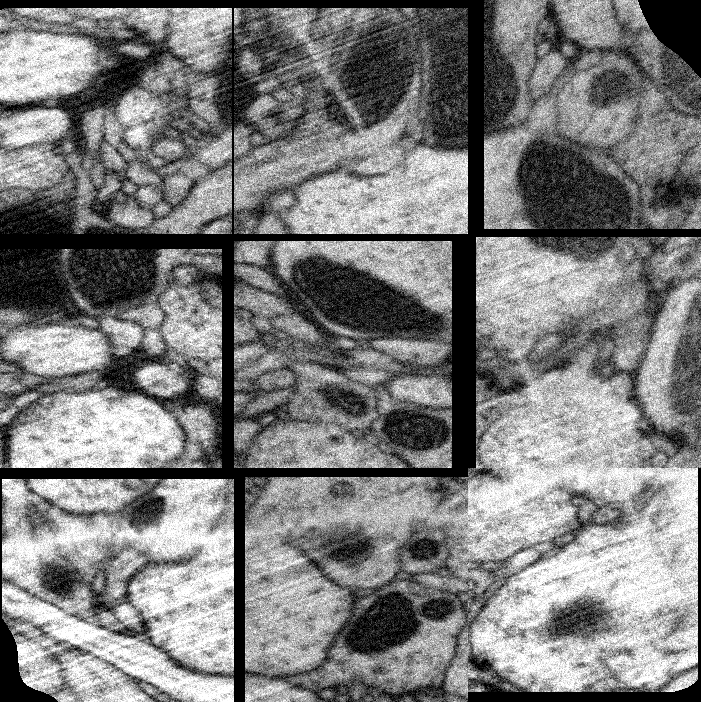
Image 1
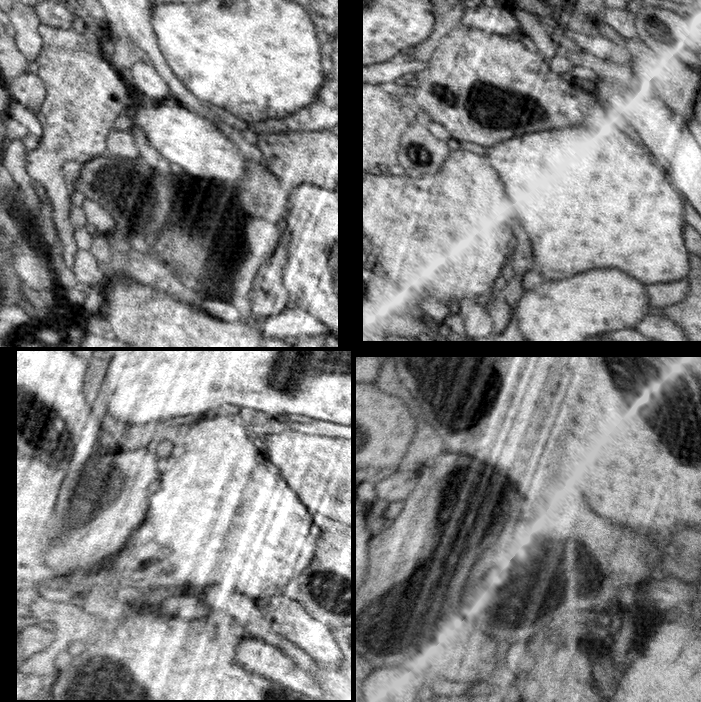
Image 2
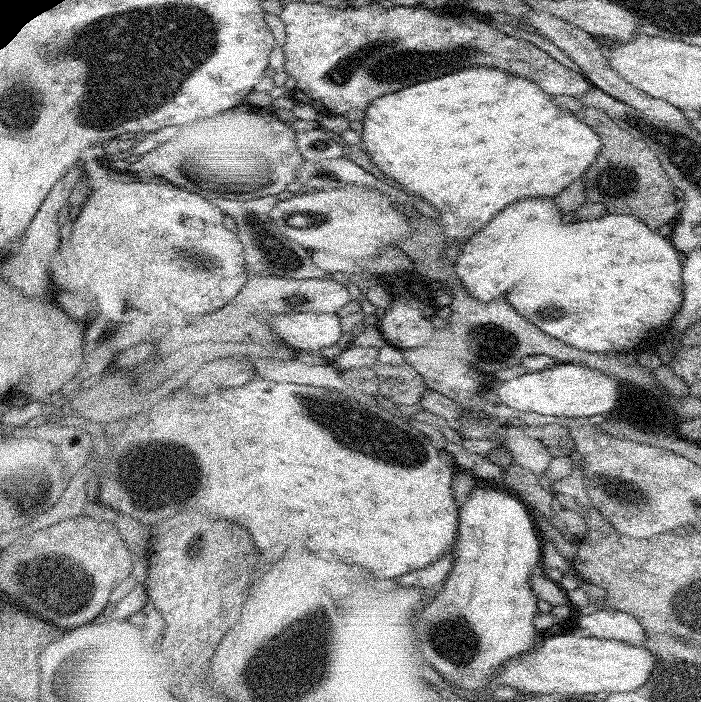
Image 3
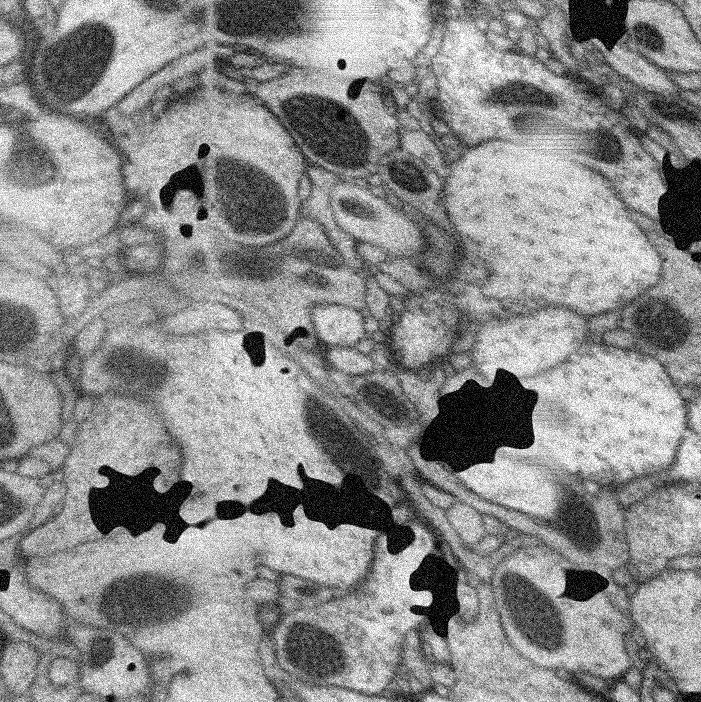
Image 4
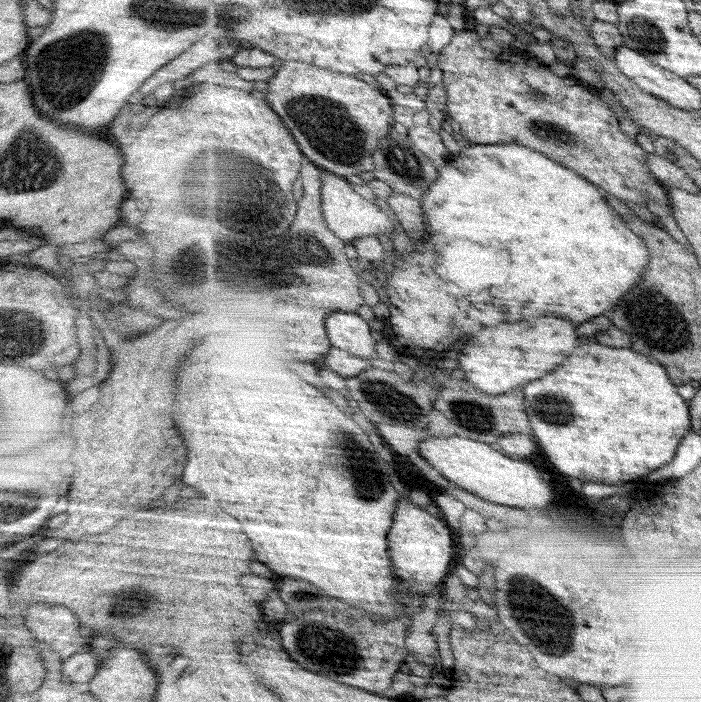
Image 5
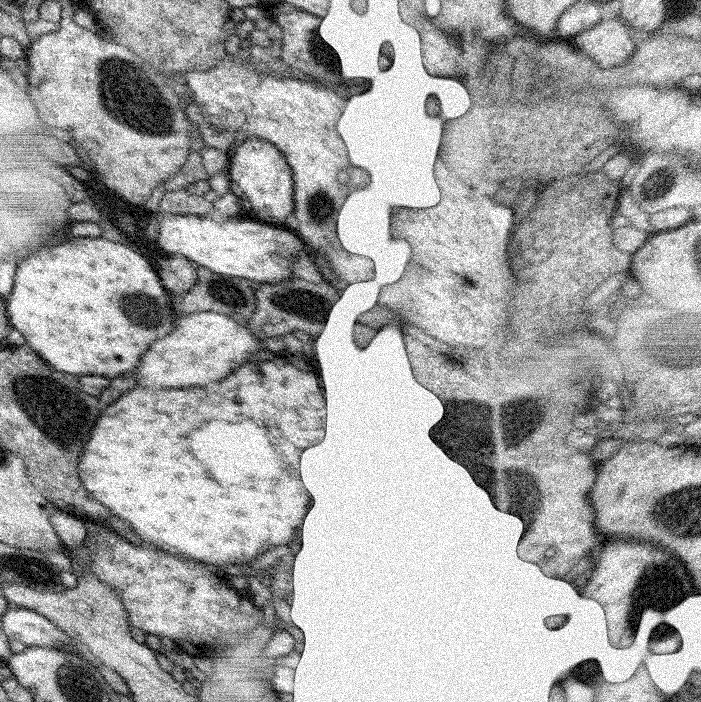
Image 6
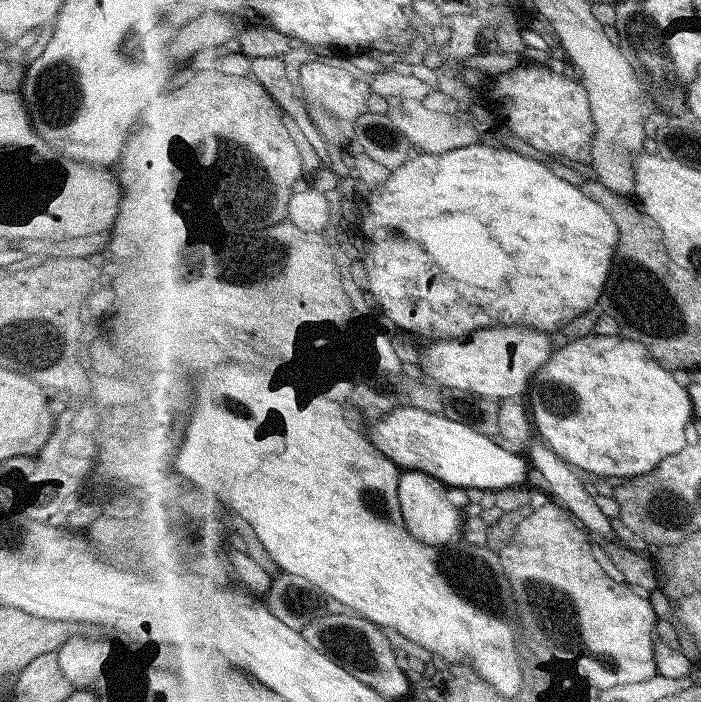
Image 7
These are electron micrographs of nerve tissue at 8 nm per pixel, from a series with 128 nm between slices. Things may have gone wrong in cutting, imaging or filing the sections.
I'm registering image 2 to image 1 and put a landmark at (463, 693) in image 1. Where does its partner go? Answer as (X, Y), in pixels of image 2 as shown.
(459, 11)

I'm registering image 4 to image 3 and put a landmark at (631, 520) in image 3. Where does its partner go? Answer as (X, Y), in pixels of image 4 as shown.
(518, 633)

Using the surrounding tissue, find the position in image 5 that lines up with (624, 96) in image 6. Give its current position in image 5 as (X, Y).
(59, 585)

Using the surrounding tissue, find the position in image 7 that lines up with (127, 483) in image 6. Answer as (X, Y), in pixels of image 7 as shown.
(582, 228)

